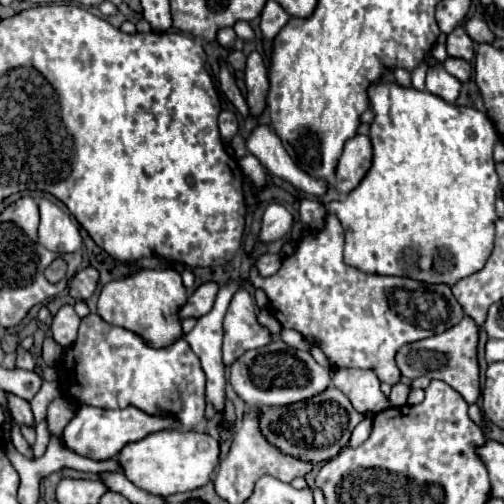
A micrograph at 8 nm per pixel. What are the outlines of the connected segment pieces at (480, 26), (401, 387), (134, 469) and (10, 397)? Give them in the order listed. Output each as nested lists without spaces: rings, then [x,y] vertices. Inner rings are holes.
[[[469,18],[467,22],[465,22],[465,30],[467,30],[467,34],[475,40],[475,42],[493,42],[495,40],[495,36],[491,34],[491,30],[489,30],[489,26],[481,20],[481,18]]]
[[[403,382],[395,384],[393,390],[391,390],[391,396],[389,396],[391,406],[397,406],[397,408],[405,406],[407,404],[407,394],[409,394],[409,386],[407,384],[403,384]]]
[[[161,430],[147,438],[127,444],[121,450],[119,464],[125,476],[139,488],[155,496],[189,492],[205,486],[219,464],[219,442],[205,432],[193,430]]]
[[[5,392],[5,396],[7,396],[7,406],[9,406],[15,422],[17,422],[17,424],[35,426],[35,424],[33,424],[33,414],[31,414],[29,402],[23,400],[23,398],[19,398],[19,396],[13,394],[13,392]]]

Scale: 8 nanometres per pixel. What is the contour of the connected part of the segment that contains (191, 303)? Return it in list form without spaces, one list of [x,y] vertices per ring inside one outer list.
[[[215,282],[201,284],[201,286],[189,296],[189,300],[181,306],[179,318],[201,318],[203,314],[207,314],[207,312],[213,308],[217,290],[219,290],[219,286],[217,286]]]

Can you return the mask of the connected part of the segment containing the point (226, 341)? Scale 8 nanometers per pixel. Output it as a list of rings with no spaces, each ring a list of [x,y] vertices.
[[[239,288],[229,304],[223,320],[223,364],[231,366],[247,350],[261,348],[271,342],[271,334],[257,324],[257,314],[253,306],[253,296]]]

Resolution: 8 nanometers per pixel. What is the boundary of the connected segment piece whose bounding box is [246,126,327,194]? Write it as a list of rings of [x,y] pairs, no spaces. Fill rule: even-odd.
[[[257,126],[246,140],[246,147],[271,174],[287,180],[295,188],[309,194],[323,194],[327,190],[327,184],[323,180],[309,176],[307,172],[299,170],[295,162],[291,162],[289,154],[279,142],[279,136],[269,126]]]

